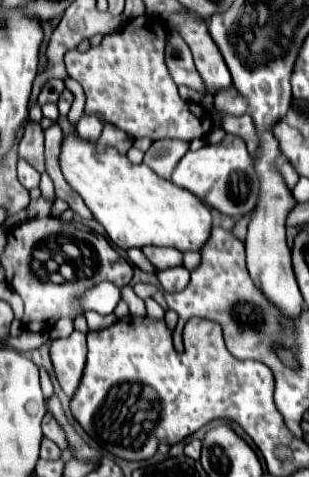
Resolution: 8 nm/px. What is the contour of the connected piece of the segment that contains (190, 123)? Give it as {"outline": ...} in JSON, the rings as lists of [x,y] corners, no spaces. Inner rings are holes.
{"outline":[[[158,16],[132,18],[118,34],[106,34],[100,46],[92,46],[88,52],[68,50],[66,66],[72,66],[72,78],[80,82],[86,92],[86,114],[104,114],[106,122],[126,130],[132,138],[148,136],[194,140],[206,136],[212,130],[212,118],[208,110],[198,104],[184,102],[178,96],[178,88],[166,68],[164,50],[168,42],[168,30]]]}

